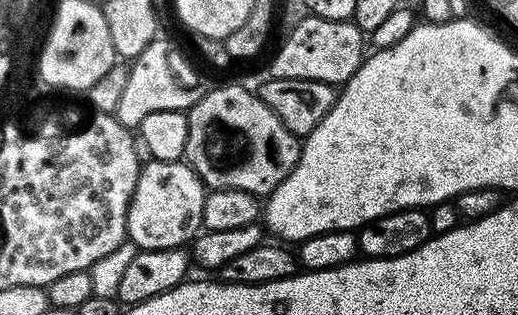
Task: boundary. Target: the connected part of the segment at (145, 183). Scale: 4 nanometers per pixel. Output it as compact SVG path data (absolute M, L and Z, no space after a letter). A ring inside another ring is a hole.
M147 161L136 182L136 192L132 192L132 200L128 204L127 239L134 242L139 250L177 250L193 243L202 230L207 193L208 187L189 162Z

